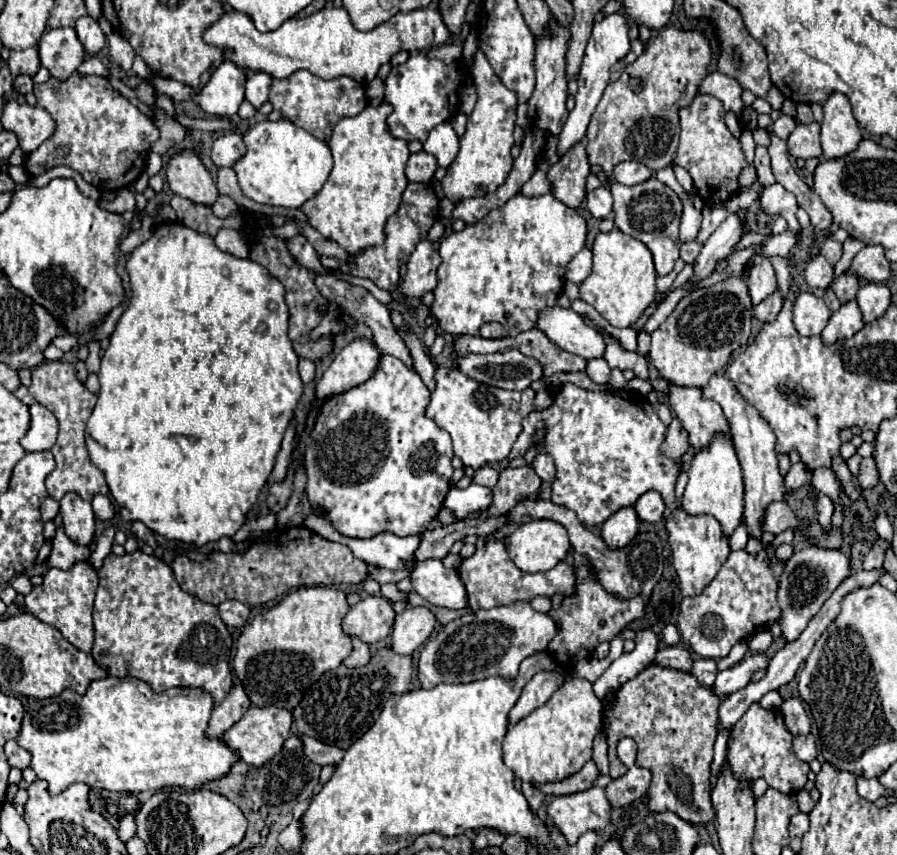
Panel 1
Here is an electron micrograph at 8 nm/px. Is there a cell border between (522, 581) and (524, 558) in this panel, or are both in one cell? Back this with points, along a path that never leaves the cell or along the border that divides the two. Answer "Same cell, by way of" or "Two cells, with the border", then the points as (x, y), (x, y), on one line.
Two cells, with the border (504, 541), (512, 562), (522, 572), (545, 572), (564, 561)

